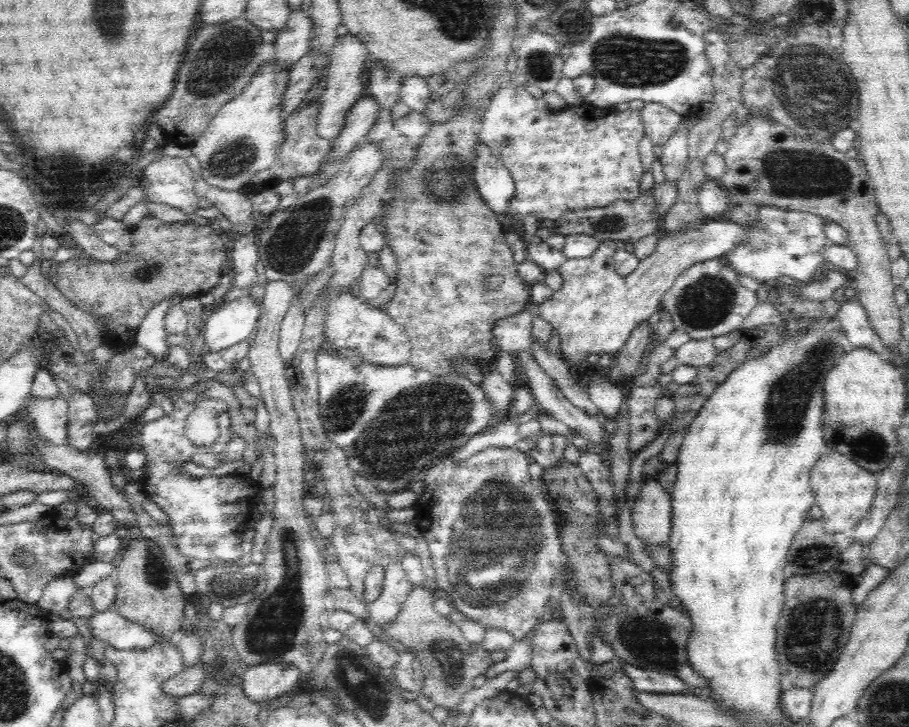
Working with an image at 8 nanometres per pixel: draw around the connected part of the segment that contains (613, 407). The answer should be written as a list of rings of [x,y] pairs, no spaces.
[[[603,375],[594,376],[587,384],[586,389],[601,418],[604,420],[614,419],[625,400],[626,392],[623,387]]]

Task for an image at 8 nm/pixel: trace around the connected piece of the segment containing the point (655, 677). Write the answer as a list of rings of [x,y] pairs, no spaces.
[[[622,662],[624,671],[632,680],[634,687],[641,692],[650,692],[656,694],[682,694],[689,695],[691,686],[680,681],[680,678],[670,674],[662,674],[656,670],[644,670],[636,668],[627,662]]]

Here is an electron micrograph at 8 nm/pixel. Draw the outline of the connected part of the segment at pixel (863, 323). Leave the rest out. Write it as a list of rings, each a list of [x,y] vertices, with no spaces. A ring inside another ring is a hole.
[[[844,299],[844,302],[840,304],[836,318],[854,349],[868,348],[874,353],[888,358],[888,351],[869,323],[864,307],[857,300]]]

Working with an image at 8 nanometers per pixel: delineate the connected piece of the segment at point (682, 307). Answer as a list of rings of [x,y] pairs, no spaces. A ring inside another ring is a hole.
[[[723,258],[701,261],[694,264],[684,273],[676,278],[674,285],[662,297],[661,306],[671,314],[675,328],[680,328],[687,332],[690,339],[700,341],[705,339],[715,339],[723,335],[730,335],[734,330],[742,330],[744,319],[756,306],[756,292],[744,288],[739,282],[738,274],[733,272],[724,262]]]

